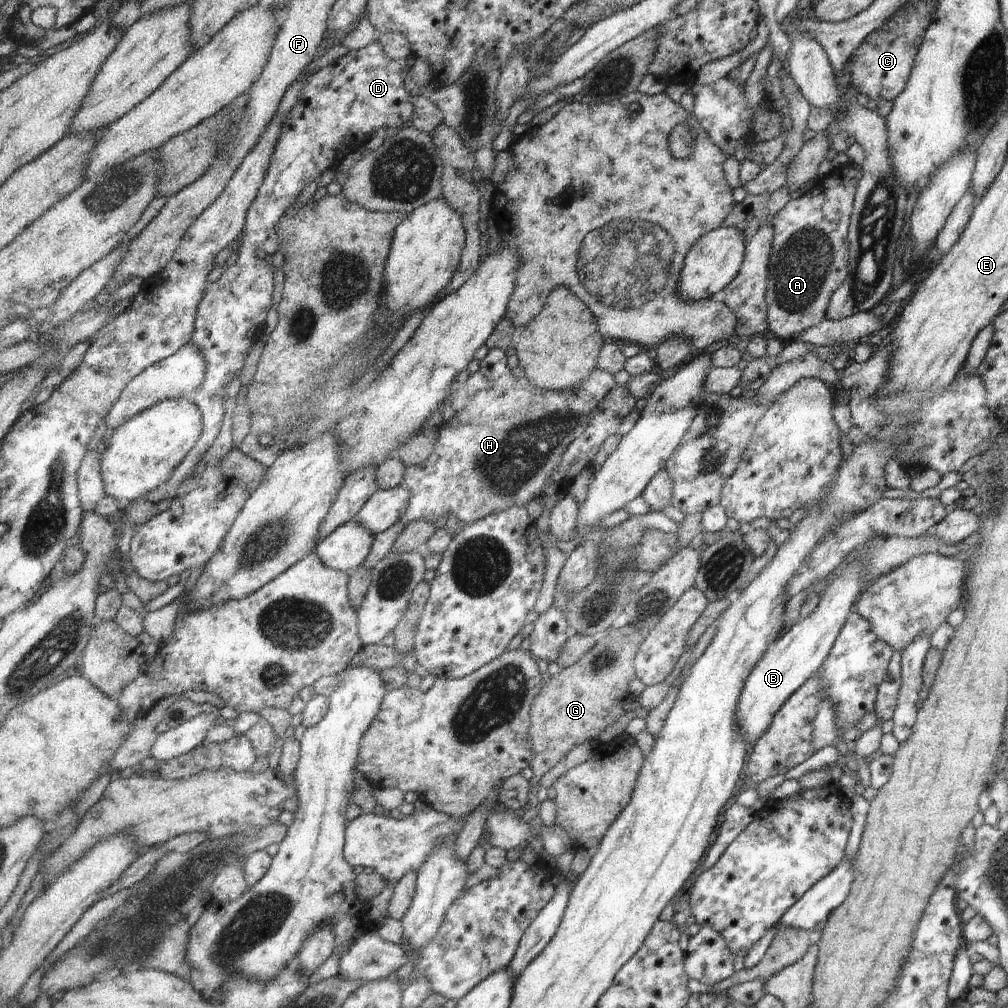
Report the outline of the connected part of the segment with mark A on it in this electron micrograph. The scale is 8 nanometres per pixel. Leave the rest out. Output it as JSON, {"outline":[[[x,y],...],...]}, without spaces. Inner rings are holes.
{"outline":[[[846,164],[832,169],[828,174],[817,178],[796,199],[790,199],[772,216],[771,250],[768,256],[766,289],[766,328],[767,335],[776,337],[782,344],[798,340],[808,328],[819,324],[825,316],[831,293],[849,274],[847,254],[848,218],[852,211],[852,198],[859,182],[859,167]]]}

